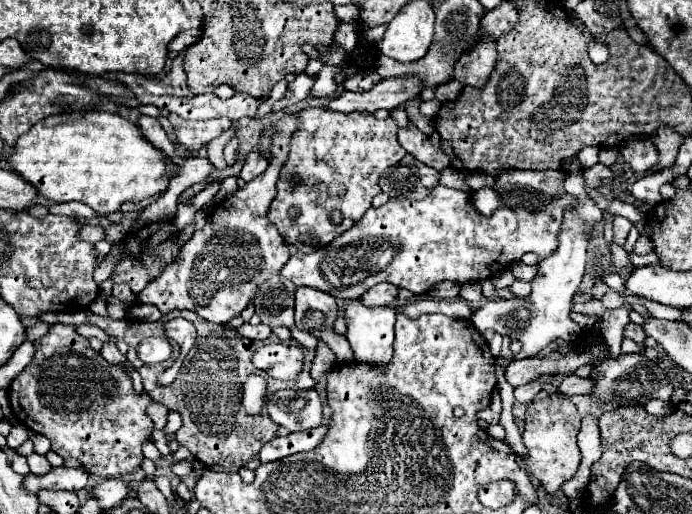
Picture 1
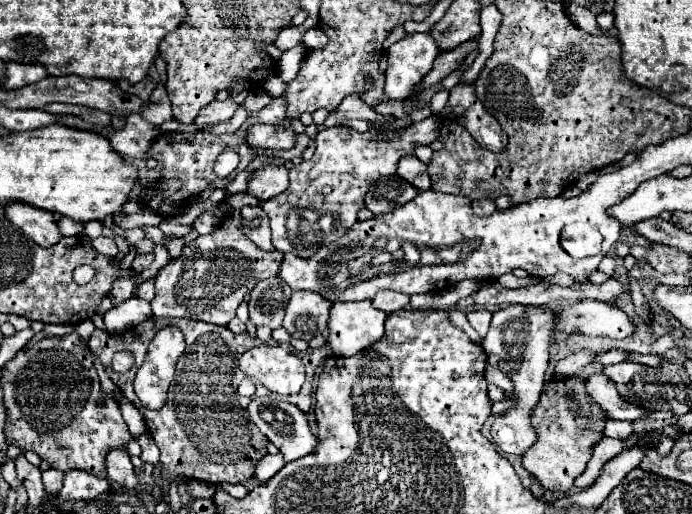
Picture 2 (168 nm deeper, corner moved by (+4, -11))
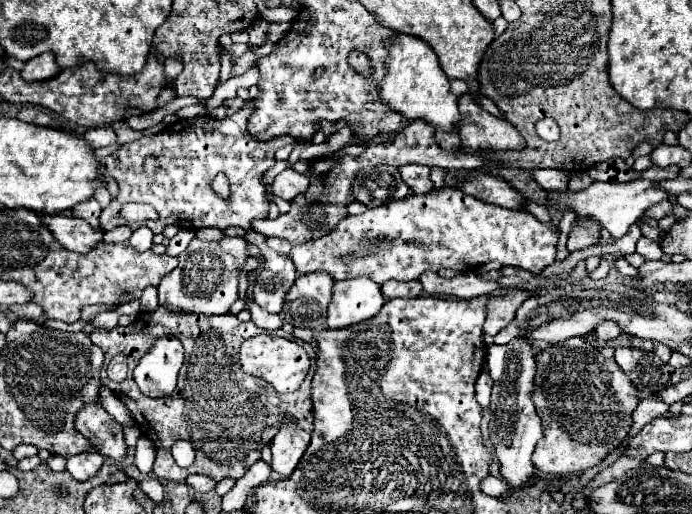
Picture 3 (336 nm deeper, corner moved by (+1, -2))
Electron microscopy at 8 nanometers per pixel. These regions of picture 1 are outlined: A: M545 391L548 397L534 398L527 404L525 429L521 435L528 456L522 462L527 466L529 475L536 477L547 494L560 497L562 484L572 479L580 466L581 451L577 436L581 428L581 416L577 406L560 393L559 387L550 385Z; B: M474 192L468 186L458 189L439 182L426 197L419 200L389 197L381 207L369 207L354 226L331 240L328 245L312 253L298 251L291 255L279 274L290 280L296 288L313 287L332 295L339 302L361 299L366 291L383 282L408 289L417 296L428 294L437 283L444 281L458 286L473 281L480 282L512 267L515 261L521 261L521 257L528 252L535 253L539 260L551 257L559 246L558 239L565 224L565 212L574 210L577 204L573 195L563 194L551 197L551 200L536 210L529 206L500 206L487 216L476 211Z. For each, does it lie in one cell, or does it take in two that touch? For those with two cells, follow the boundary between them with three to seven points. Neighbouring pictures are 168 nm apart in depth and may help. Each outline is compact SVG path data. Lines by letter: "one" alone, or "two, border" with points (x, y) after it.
A: one
B: one

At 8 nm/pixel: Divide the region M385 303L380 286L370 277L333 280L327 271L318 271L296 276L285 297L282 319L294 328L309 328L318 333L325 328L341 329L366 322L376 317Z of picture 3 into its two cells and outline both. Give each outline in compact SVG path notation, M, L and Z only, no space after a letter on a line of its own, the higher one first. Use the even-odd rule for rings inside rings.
M327 271L297 275L285 297L282 310L284 322L294 328L309 328L314 333L325 330L333 284L333 277Z
M370 277L334 280L326 324L341 329L376 317L386 303L383 292Z

